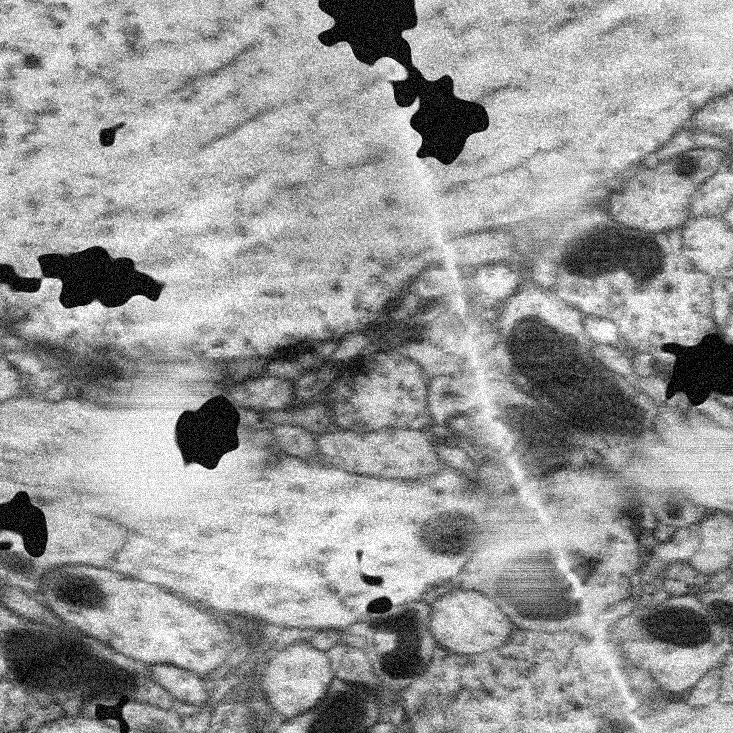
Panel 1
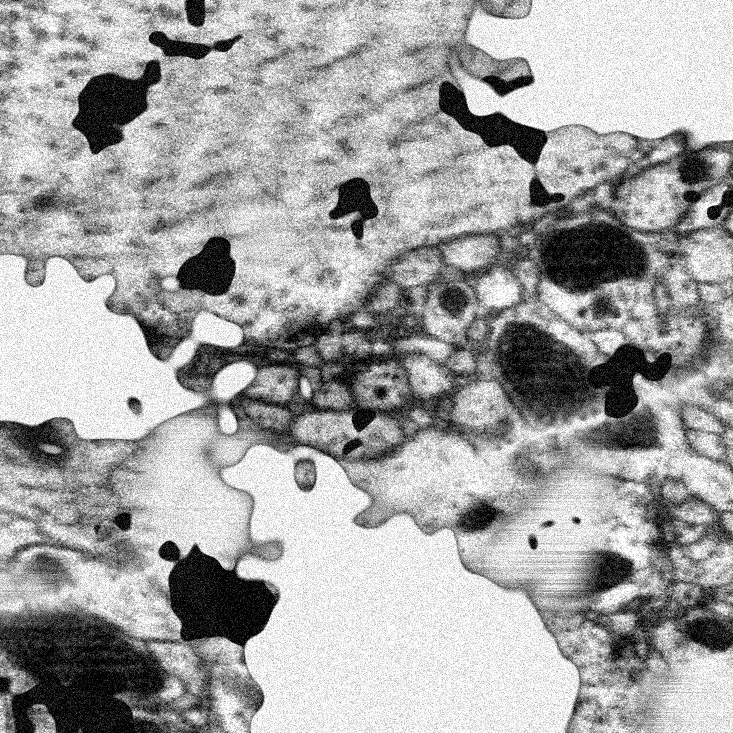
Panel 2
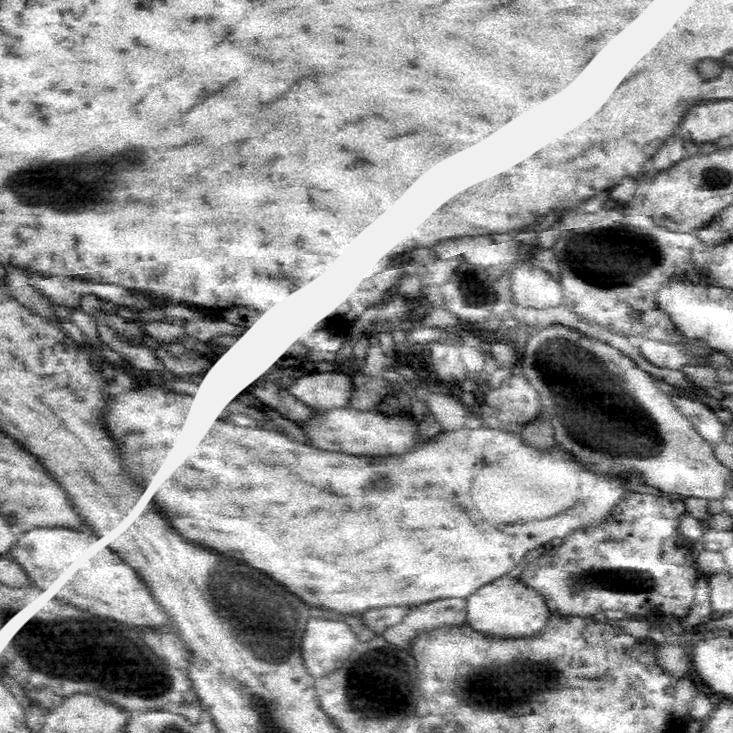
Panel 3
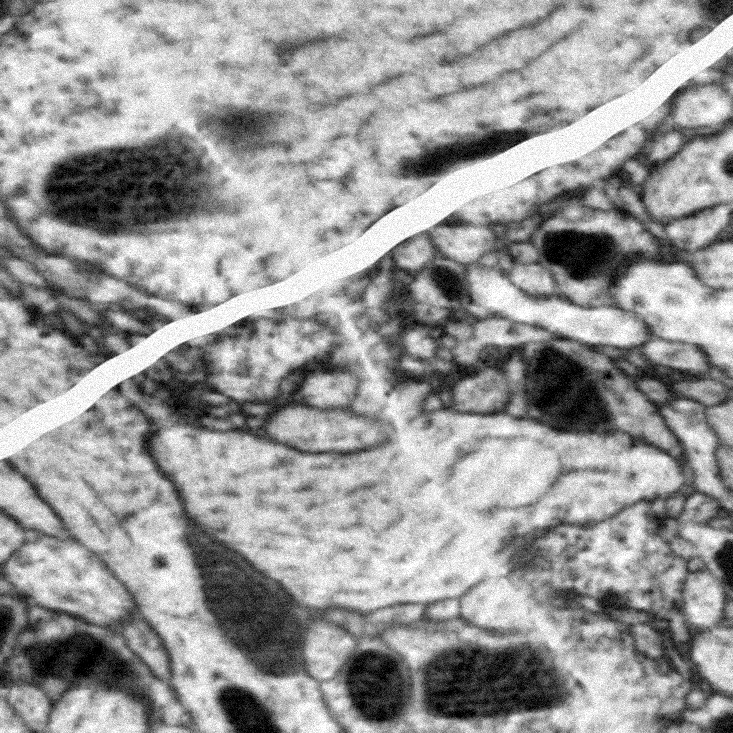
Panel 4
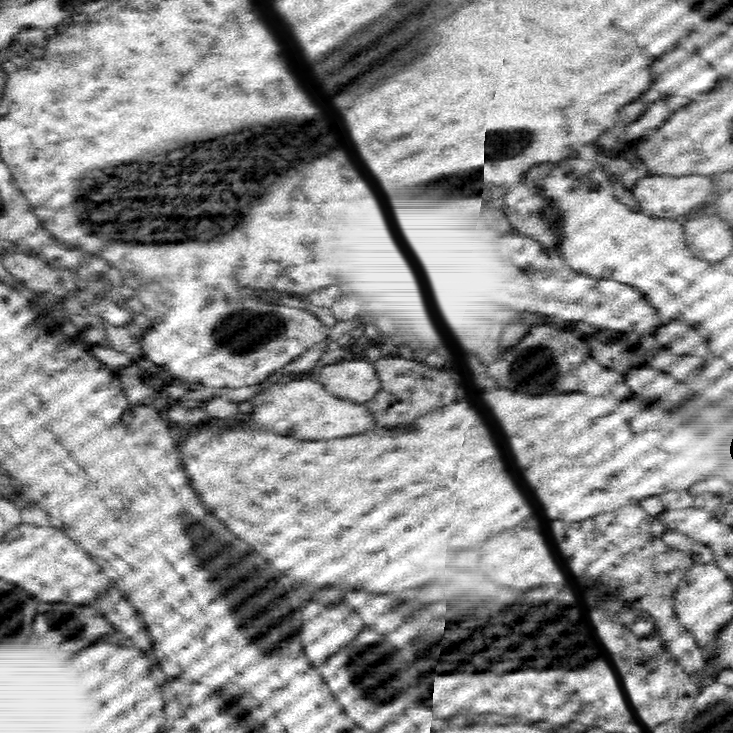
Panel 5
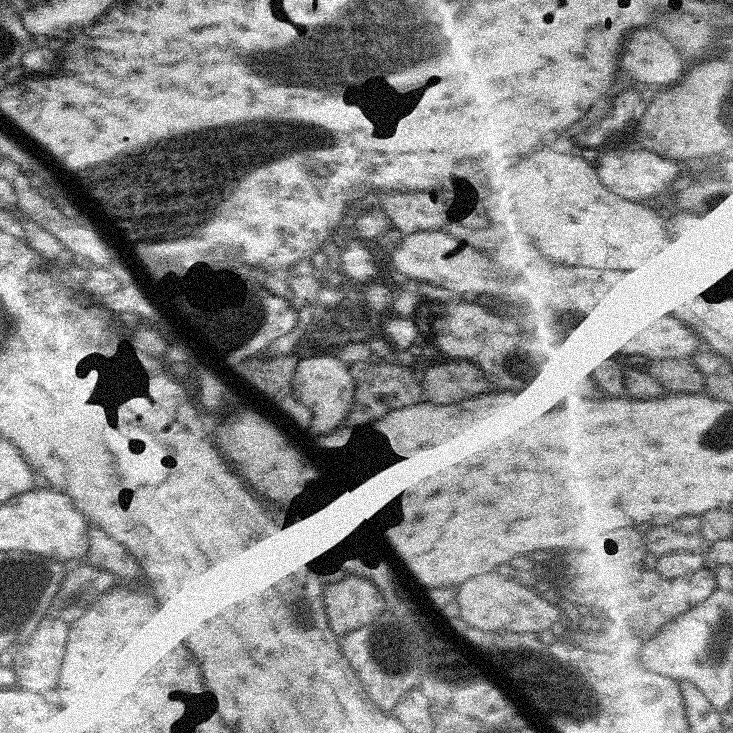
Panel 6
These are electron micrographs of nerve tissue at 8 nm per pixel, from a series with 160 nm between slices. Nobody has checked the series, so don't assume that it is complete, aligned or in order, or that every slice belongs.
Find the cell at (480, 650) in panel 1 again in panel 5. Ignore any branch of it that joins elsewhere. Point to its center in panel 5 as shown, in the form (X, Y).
(518, 558)

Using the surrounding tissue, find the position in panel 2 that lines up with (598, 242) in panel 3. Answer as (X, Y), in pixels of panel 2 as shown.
(567, 234)

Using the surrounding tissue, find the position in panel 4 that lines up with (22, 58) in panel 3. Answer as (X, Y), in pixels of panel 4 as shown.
(37, 56)

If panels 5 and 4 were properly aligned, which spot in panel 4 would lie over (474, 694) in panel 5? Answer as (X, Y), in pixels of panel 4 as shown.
(468, 732)

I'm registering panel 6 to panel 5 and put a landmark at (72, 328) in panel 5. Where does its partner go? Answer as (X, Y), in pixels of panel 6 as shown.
(80, 291)

